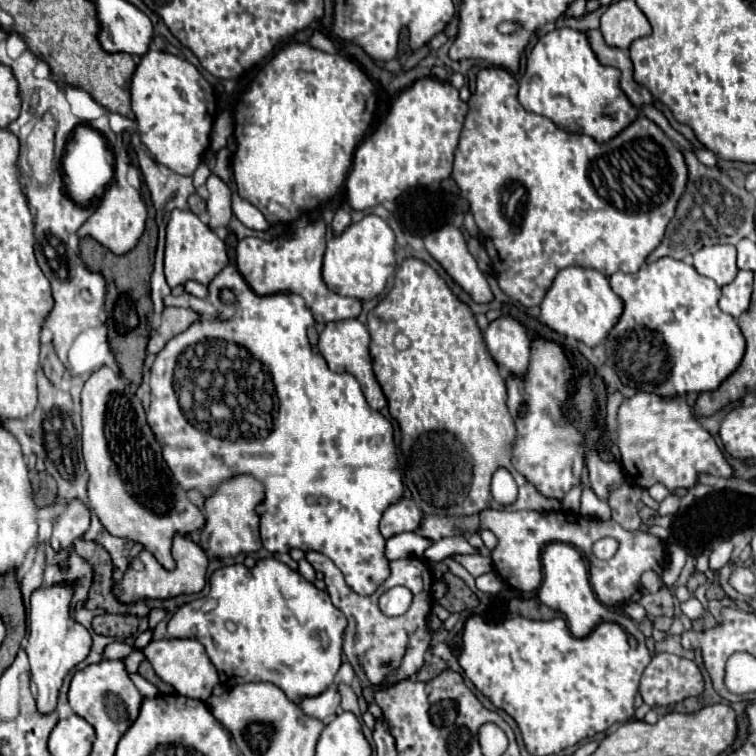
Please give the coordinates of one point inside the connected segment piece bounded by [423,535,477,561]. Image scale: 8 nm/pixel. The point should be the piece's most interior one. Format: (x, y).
(449, 546)

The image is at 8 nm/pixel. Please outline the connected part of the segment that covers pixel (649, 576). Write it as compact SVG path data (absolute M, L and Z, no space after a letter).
M645 573L641 577L641 585L643 585L643 591L655 593L655 591L661 589L661 577L657 573Z

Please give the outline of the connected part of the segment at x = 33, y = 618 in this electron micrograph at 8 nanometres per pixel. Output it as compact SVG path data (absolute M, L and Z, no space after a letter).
M65 585L37 589L31 595L29 637L27 637L25 653L31 663L31 681L37 687L35 699L37 699L39 713L51 713L57 707L63 679L77 663L81 663L89 655L89 649L91 649L89 631L69 617L71 595L73 595L73 587L65 587Z

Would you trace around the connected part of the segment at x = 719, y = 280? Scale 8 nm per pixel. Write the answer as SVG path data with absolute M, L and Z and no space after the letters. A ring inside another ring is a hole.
M711 245L705 249L699 249L695 255L695 269L713 279L719 287L731 283L737 275L735 265L735 247L733 245Z

